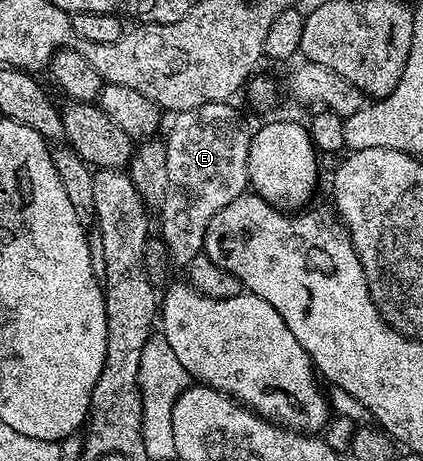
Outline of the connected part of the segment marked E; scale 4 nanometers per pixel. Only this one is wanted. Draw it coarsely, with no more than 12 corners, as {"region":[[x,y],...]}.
{"region":[[228,102],[179,111],[160,237],[184,268],[247,191],[251,135]]}

